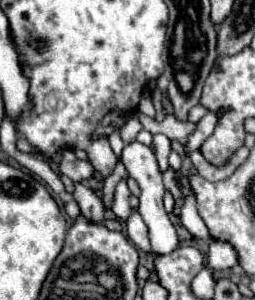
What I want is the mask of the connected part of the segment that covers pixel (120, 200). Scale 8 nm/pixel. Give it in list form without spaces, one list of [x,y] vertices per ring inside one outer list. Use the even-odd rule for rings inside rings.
[[[125,179],[117,185],[117,189],[115,189],[115,201],[113,201],[113,207],[111,207],[111,211],[115,213],[115,217],[117,219],[121,219],[121,221],[127,221],[129,219],[129,213],[131,213],[131,207],[129,207],[129,189],[127,189],[127,183],[125,183]]]

